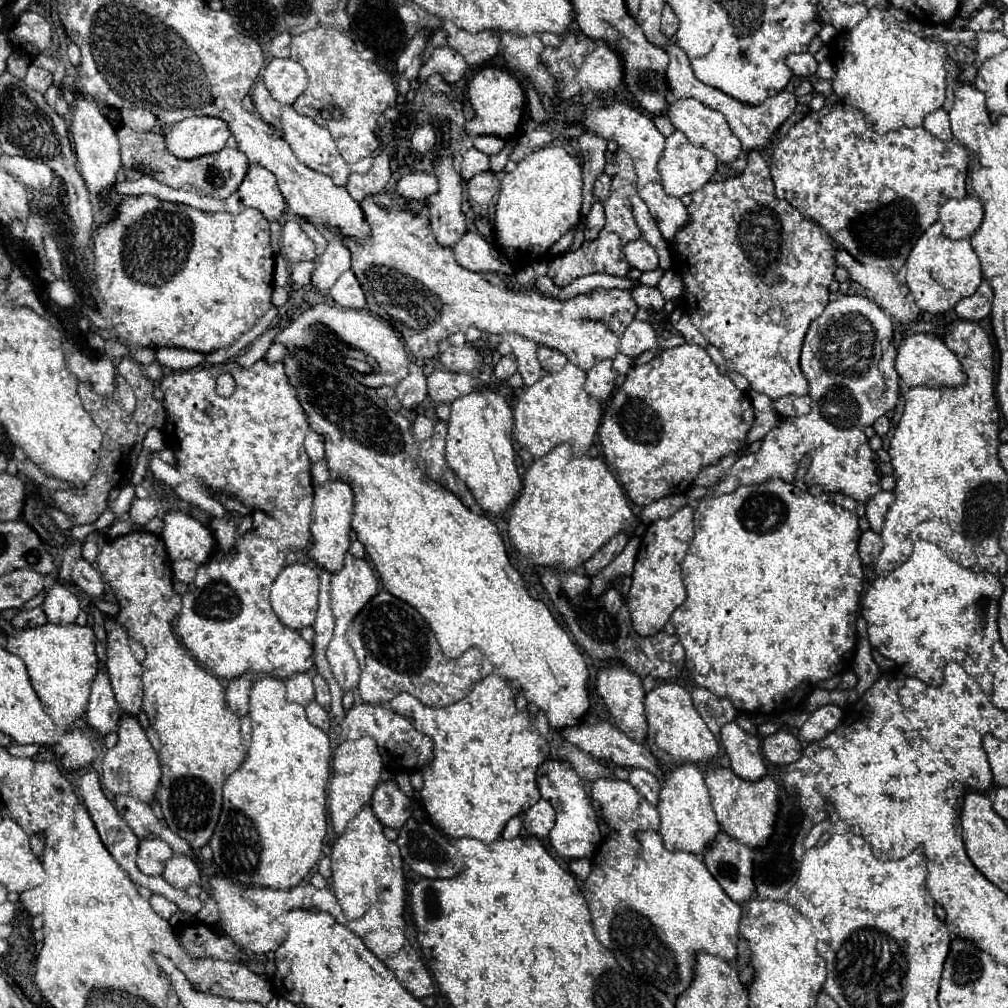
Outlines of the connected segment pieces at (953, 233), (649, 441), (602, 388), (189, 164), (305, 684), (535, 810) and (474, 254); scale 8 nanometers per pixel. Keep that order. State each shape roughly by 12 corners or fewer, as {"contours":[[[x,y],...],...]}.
{"contours":[[[978,196],[940,206],[944,234],[970,238],[984,220]],[[706,348],[632,368],[598,438],[628,498],[690,490],[754,408]],[[612,360],[586,372],[584,390],[604,400],[616,384]],[[118,132],[128,180],[228,198],[250,162],[234,148],[178,160],[162,134]],[[308,674],[286,680],[288,700],[308,706],[314,686]],[[538,800],[524,812],[524,828],[544,838],[554,826],[554,808]],[[466,232],[454,246],[468,270],[510,272],[478,232]]]}

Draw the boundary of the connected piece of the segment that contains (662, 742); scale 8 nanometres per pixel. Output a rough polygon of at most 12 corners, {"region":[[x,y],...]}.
{"region":[[646,692],[648,746],[662,762],[709,765],[720,744],[690,692]]}

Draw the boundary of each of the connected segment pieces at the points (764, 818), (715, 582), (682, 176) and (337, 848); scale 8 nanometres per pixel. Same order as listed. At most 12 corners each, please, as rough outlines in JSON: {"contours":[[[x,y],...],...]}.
{"contours":[[[730,768],[706,786],[724,832],[766,842],[778,810],[770,776],[744,780]],[[702,498],[672,624],[698,686],[798,706],[848,666],[856,500]],[[680,130],[658,162],[664,192],[684,196],[712,178],[718,158]],[[366,804],[332,846],[348,920],[404,904],[398,844]]]}

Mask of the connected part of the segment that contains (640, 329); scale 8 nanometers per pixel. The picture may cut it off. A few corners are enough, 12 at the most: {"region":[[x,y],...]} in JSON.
{"region":[[632,320],[620,336],[620,352],[640,356],[654,348],[656,328]]}

